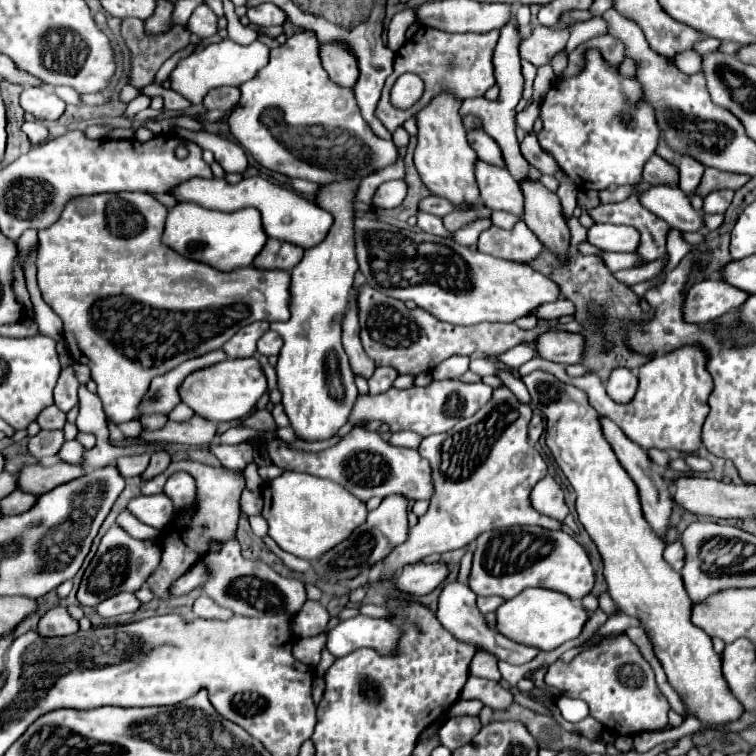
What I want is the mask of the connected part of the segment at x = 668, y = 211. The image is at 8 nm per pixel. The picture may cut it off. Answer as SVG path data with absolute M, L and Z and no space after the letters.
M654 186L642 192L638 198L646 210L666 220L680 232L696 232L702 228L702 212L696 212L690 206L690 198L680 188Z

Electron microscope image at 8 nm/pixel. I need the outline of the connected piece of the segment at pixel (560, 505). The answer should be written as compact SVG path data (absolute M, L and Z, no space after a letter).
M544 476L532 490L532 506L540 512L546 514L550 518L556 520L564 520L568 516L568 506L564 504L564 492L562 488L556 484L556 480L552 476Z

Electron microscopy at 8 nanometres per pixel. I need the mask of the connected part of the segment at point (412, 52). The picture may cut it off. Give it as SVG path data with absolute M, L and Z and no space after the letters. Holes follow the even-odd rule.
M420 28L416 32L416 36L406 42L398 52L396 52L396 60L394 60L394 72L388 76L386 86L382 90L382 98L378 102L376 108L376 116L382 120L382 124L394 132L398 126L402 126L410 116L416 114L416 110L422 110L422 106L428 106L432 102L432 98L436 98L442 92L454 94L458 100L466 100L466 98L474 98L474 96L482 96L488 88L494 86L494 68L492 68L492 50L498 42L500 30L490 30L486 34L446 34L440 30L424 30ZM404 72L414 72L424 80L424 96L406 112L400 112L398 108L394 108L390 104L390 88L394 84L394 80L404 74Z

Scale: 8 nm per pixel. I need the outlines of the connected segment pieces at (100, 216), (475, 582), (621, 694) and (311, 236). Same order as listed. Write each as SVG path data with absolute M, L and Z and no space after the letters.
M144 192L78 196L66 202L58 222L38 232L38 288L44 302L64 324L70 356L90 364L106 420L112 424L136 418L136 408L154 376L176 368L184 360L222 348L246 324L290 318L288 272L256 270L252 266L220 272L186 260L160 242L166 214L168 210Z
M510 526L480 534L476 540L474 566L468 586L476 596L514 598L530 586L564 592L582 600L594 588L594 570L584 548L564 530L546 530L542 526Z
M620 634L612 642L602 640L594 650L588 648L568 664L556 660L546 672L546 686L560 690L564 696L584 700L590 708L590 716L620 736L660 732L668 726L670 704L658 690L650 664L626 634Z
M260 176L244 178L238 184L230 184L226 180L216 180L216 178L210 178L210 180L190 178L190 180L174 186L174 190L170 190L170 194L176 198L176 202L194 202L194 204L200 204L202 208L214 208L214 210L222 210L222 212L234 212L238 208L254 206L262 214L262 226L264 226L264 232L268 234L268 238L286 240L290 244L302 246L304 250L314 248L318 242L322 242L322 238L326 238L330 226L334 224L332 222L334 216L330 212L318 208L316 202L302 198L294 190L280 188Z

